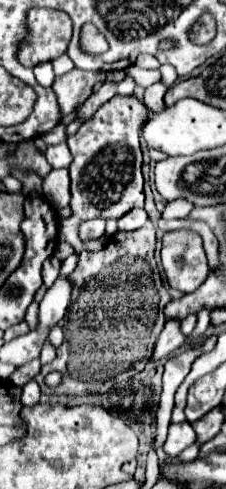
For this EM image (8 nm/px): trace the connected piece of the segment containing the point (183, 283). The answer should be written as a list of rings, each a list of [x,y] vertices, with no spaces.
[[[189,229],[167,231],[163,235],[161,261],[171,287],[191,293],[209,275],[201,235]]]

